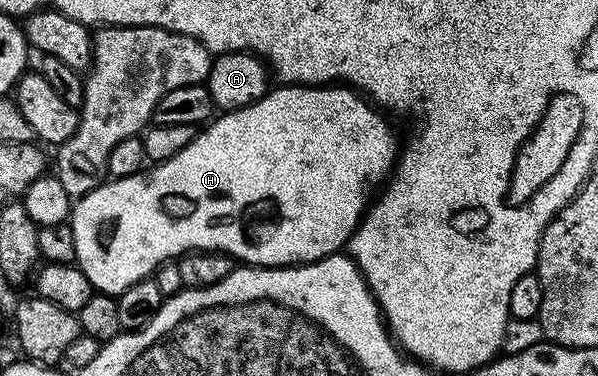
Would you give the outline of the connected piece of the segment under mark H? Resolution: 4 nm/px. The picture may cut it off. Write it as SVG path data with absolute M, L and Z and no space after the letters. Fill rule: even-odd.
M279 84L276 87L276 90L275 87L268 89L263 98L251 106L220 113L214 121L204 125L196 133L195 139L185 148L181 148L181 152L177 152L177 156L152 165L151 171L148 169L146 173L140 172L133 176L104 180L100 186L93 188L93 192L89 192L74 203L73 225L75 227L77 265L79 269L89 272L92 287L98 293L117 296L121 292L125 292L125 288L137 284L137 280L152 277L164 262L178 260L183 255L196 250L213 250L220 254L227 254L235 259L236 263L248 266L278 268L319 262L331 254L340 253L346 247L347 243L351 241L352 232L356 230L363 215L366 214L373 195L388 181L397 161L395 134L391 131L390 124L382 118L384 115L372 103L364 95L346 85L293 86Z

